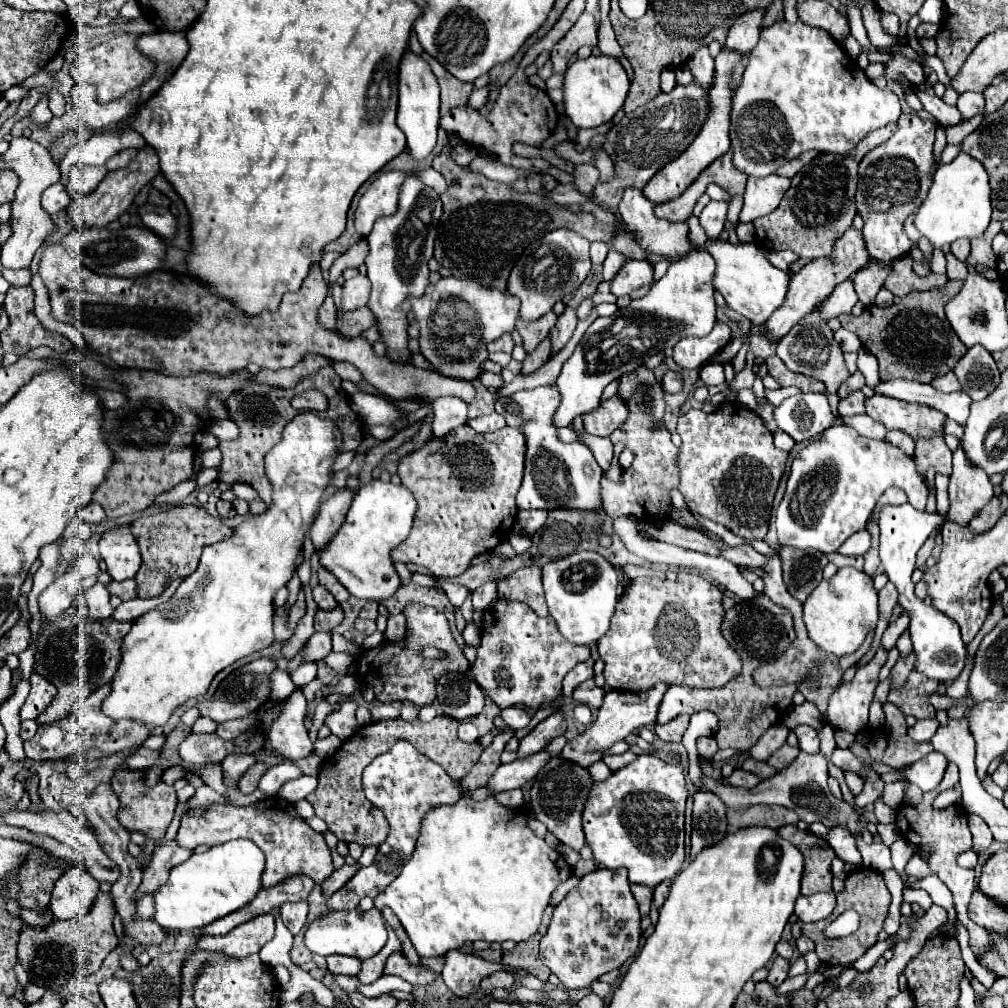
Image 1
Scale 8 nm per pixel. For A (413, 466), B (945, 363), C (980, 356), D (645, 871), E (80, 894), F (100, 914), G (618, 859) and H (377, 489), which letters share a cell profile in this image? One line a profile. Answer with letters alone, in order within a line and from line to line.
A
B
C
D G
E
F
H

